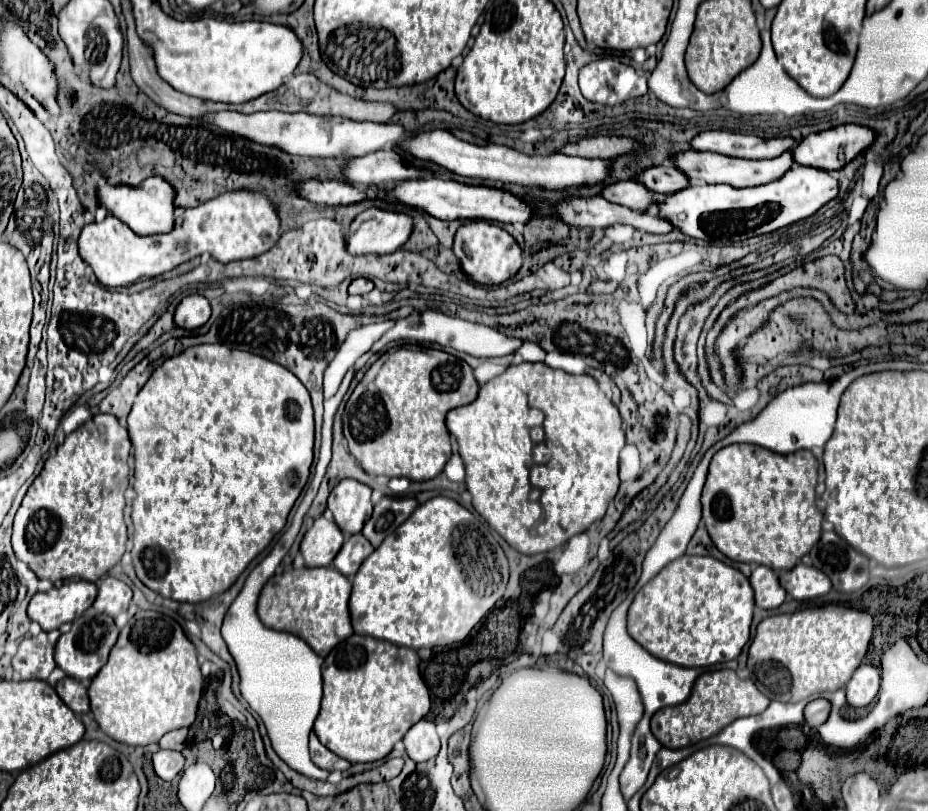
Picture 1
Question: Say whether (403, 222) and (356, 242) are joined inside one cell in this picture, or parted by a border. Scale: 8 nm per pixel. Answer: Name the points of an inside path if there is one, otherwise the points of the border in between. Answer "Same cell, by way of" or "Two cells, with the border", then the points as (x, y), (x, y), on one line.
Same cell, by way of (391, 239)

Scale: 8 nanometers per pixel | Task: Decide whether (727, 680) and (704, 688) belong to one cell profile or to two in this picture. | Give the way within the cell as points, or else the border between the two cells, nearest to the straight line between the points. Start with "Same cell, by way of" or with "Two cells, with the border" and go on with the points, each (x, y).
Same cell, by way of (718, 675), (711, 688)

